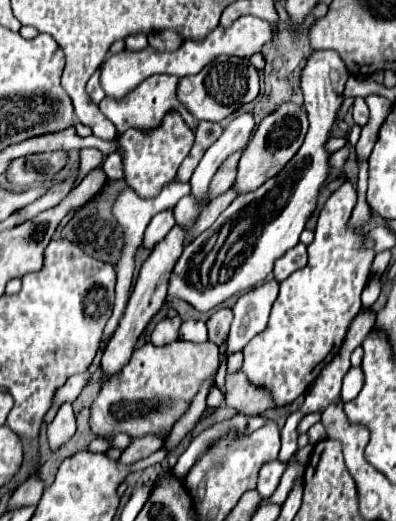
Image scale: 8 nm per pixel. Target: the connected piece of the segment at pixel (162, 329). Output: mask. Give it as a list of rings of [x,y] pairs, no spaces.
[[[171,317],[163,319],[157,323],[157,327],[151,333],[151,341],[155,345],[167,345],[175,339],[179,339],[179,327],[181,327],[181,317]]]

